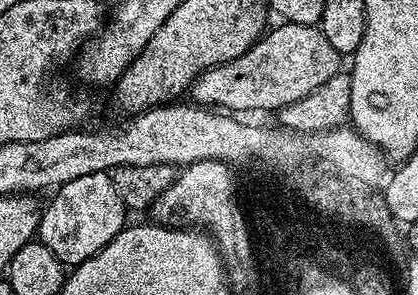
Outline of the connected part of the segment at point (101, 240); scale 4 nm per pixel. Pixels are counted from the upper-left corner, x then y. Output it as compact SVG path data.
M105 172L85 174L85 178L73 178L73 182L65 182L54 189L52 198L42 209L39 218L38 243L49 246L53 254L65 265L74 266L93 258L115 235L128 223L129 209L117 198L117 190L113 186L110 175Z

